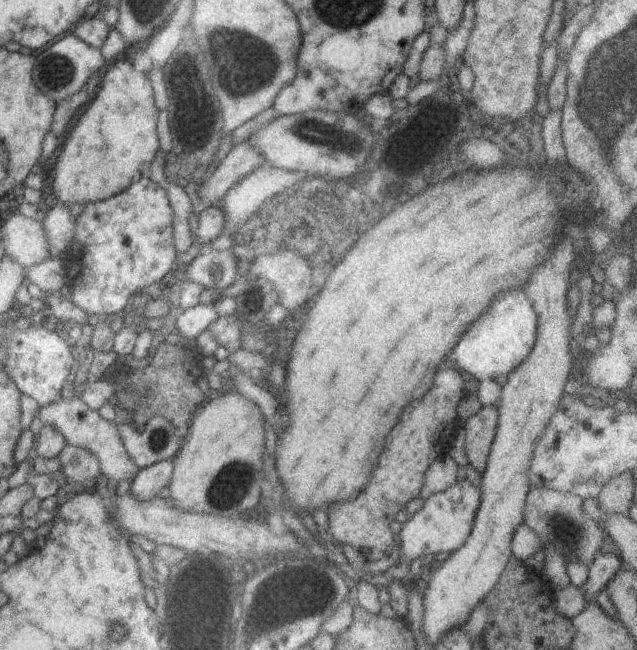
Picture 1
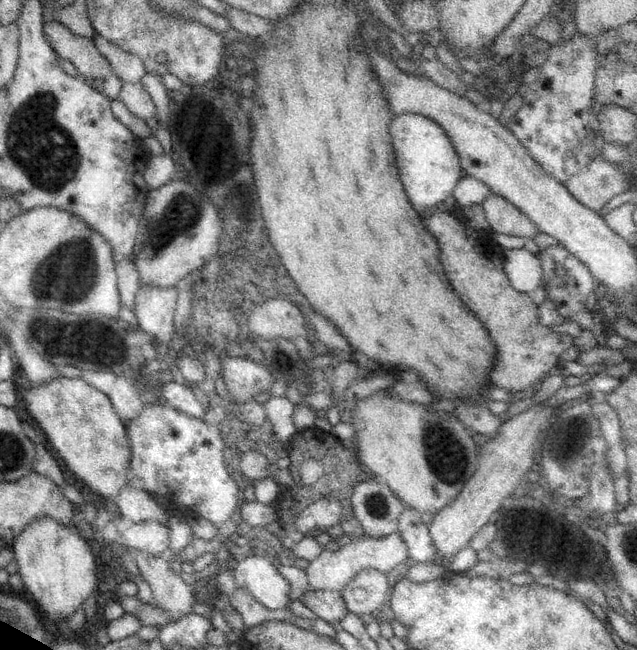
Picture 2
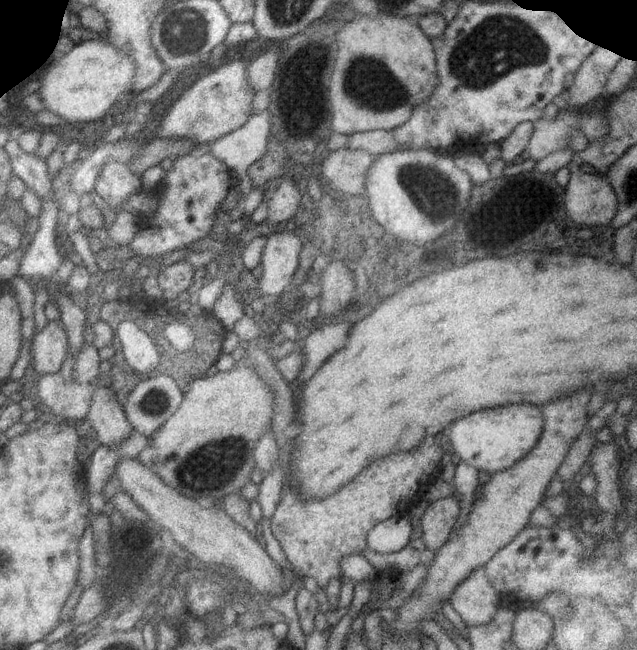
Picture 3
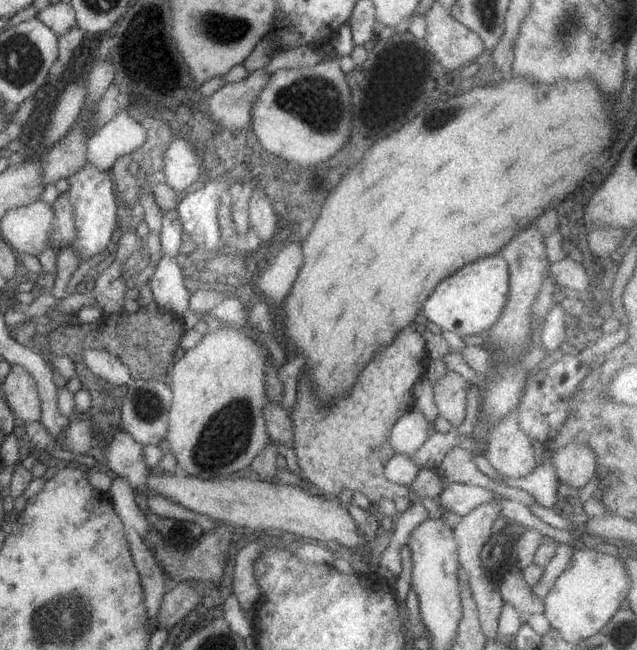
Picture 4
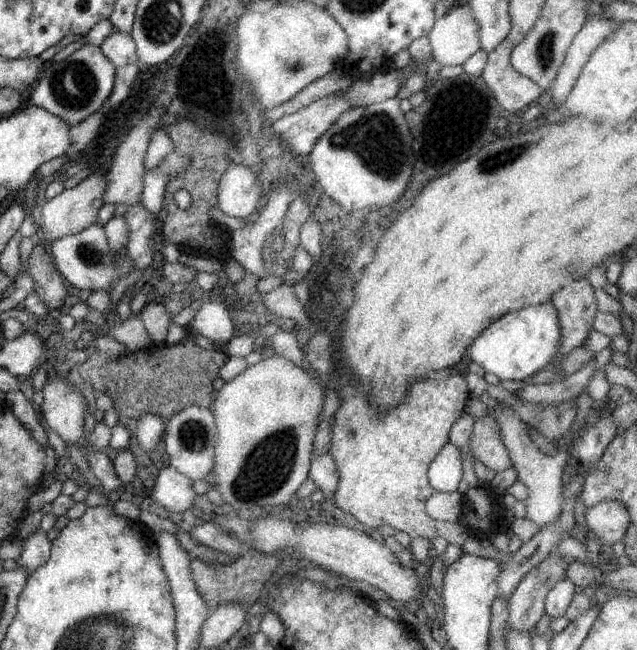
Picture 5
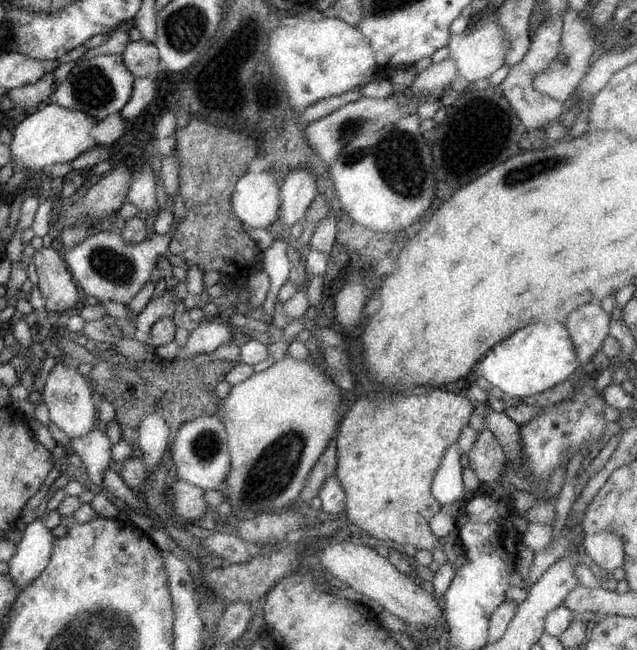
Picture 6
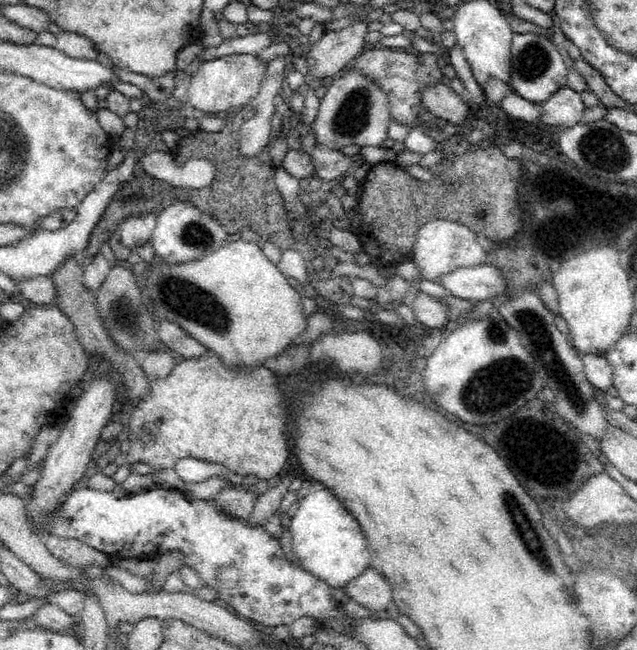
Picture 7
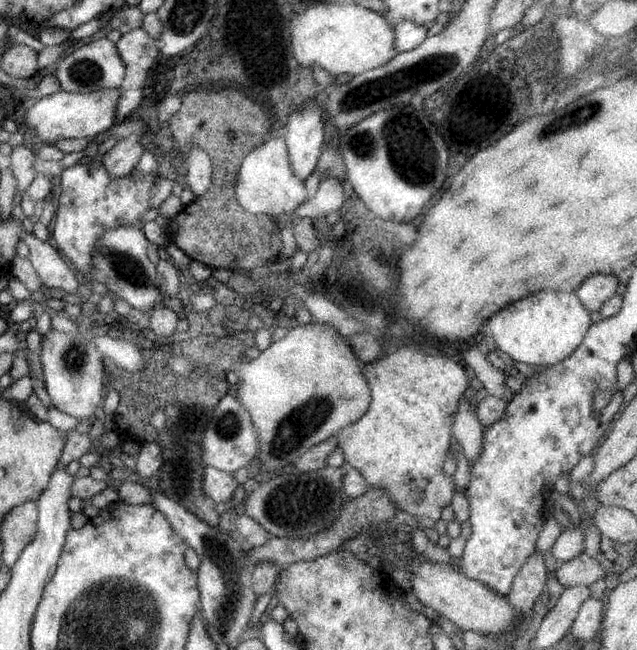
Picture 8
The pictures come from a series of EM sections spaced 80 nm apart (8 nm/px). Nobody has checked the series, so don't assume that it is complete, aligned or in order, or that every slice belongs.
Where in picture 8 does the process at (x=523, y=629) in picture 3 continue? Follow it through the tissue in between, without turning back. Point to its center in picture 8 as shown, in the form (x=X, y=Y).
(x=621, y=526)

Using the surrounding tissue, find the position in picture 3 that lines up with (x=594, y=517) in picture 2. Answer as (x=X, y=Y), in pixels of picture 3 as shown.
(x=143, y=619)

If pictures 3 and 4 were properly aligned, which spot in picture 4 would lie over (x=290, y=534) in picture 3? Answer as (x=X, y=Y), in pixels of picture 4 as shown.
(x=316, y=472)

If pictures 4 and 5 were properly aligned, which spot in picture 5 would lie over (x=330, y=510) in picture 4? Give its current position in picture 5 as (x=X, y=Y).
(x=362, y=549)

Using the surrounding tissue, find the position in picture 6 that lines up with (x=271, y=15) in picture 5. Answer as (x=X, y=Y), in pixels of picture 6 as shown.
(x=288, y=25)

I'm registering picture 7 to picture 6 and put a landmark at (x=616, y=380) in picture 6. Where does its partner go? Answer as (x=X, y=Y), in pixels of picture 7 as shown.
(x=318, y=620)

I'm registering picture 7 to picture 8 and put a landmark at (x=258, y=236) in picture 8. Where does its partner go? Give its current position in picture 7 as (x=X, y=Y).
(x=390, y=252)

